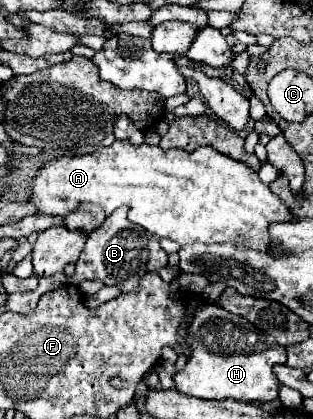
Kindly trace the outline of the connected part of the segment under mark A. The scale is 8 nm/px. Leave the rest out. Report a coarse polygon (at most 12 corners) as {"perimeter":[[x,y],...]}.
{"perimeter":[[115,141],[45,163],[29,203],[81,203],[179,245],[281,253],[289,207],[213,147]]}

